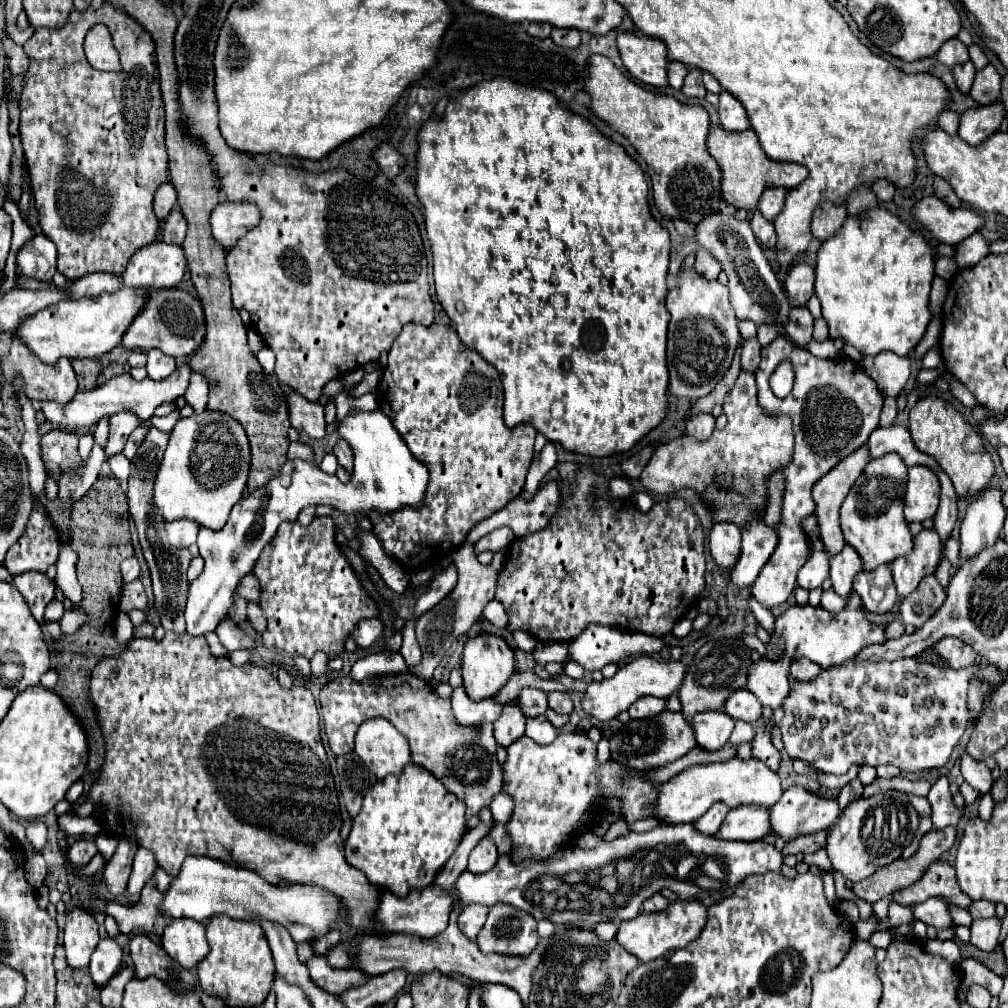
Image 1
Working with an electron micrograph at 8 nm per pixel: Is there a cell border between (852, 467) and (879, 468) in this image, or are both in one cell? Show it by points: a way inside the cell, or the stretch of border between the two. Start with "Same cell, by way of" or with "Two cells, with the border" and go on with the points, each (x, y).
Two cells, with the border (847, 544), (841, 530), (841, 506), (846, 495), (852, 490), (858, 477), (860, 477), (866, 465), (873, 458)

